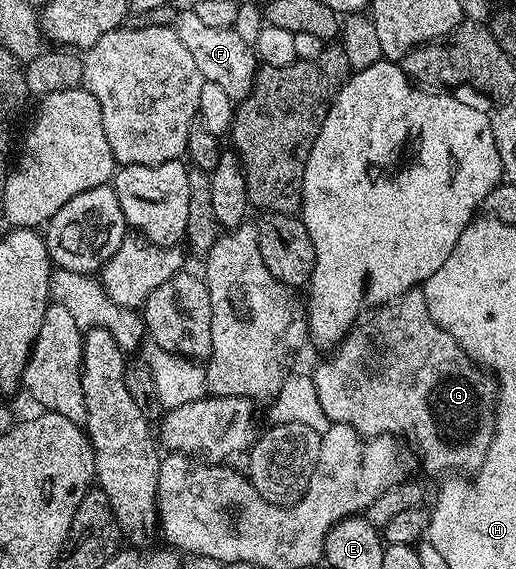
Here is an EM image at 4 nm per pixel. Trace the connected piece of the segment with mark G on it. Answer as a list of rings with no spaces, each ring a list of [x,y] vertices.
[[[420,289],[405,291],[400,297],[383,303],[381,307],[375,307],[365,317],[355,323],[354,328],[343,337],[341,343],[329,352],[327,359],[322,359],[312,370],[312,378],[316,385],[316,397],[320,397],[320,405],[324,413],[329,417],[331,423],[347,423],[352,429],[356,429],[363,437],[375,437],[378,435],[393,435],[403,440],[410,439],[422,467],[430,475],[446,477],[451,473],[473,473],[480,469],[484,457],[488,453],[488,445],[492,443],[494,436],[494,420],[500,388],[493,375],[489,371],[478,366],[474,359],[468,355],[428,313],[428,305],[424,305],[424,293]]]

